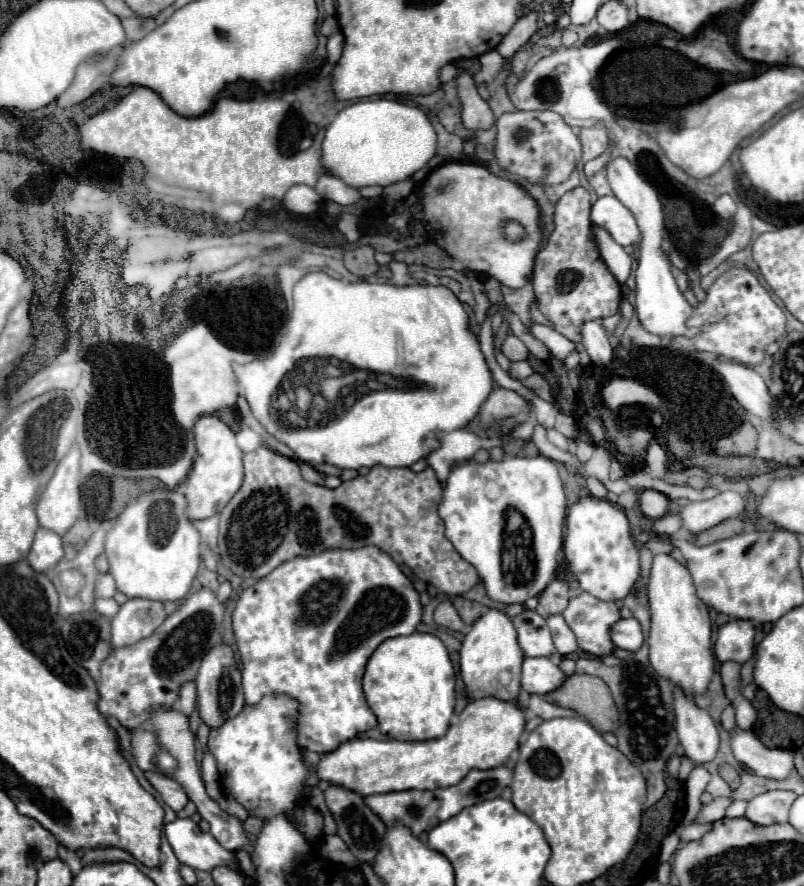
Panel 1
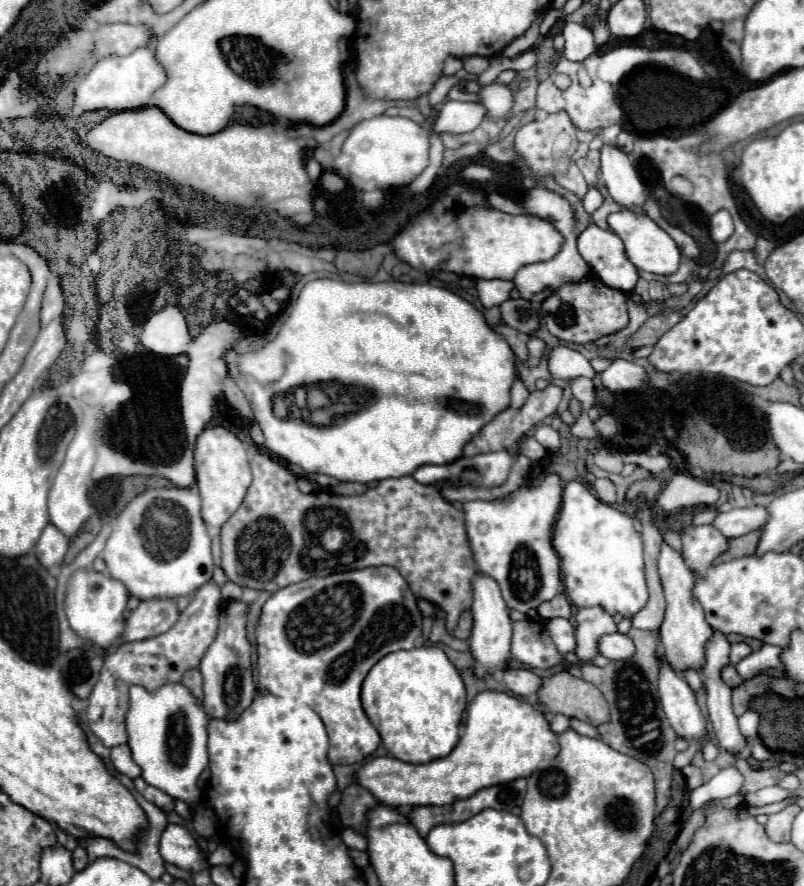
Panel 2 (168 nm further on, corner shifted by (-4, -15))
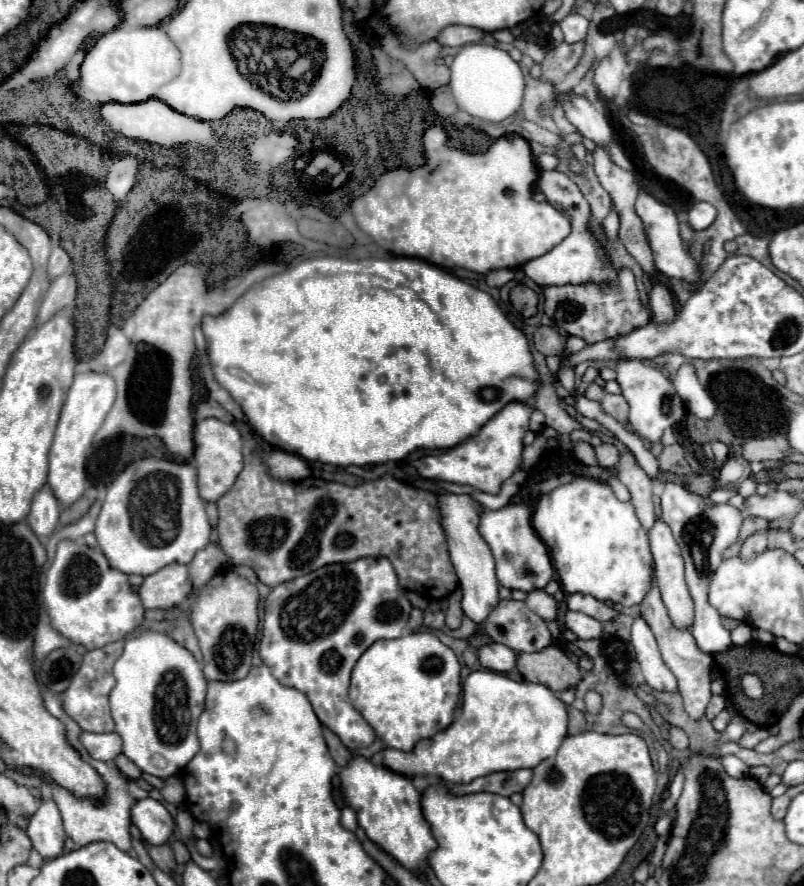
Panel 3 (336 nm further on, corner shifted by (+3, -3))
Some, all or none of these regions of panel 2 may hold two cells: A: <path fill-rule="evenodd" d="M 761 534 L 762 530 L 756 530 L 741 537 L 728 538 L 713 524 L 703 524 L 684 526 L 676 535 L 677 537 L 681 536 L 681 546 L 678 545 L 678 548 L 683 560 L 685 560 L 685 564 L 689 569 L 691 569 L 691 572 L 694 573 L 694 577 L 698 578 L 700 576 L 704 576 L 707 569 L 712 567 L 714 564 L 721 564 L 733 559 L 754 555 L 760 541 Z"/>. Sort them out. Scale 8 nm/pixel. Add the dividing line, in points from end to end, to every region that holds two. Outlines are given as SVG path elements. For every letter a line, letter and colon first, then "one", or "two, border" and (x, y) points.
A: two, border (730, 538), (728, 548), (714, 563)

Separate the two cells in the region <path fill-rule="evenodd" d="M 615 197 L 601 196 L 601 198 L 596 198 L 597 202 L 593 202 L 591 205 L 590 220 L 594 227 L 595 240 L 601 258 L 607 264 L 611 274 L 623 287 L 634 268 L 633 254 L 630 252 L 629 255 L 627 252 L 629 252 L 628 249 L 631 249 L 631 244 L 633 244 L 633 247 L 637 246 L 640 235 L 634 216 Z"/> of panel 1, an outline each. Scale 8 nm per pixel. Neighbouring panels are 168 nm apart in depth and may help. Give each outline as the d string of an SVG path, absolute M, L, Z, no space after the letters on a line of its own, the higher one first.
M601 196L591 205L590 220L593 227L602 228L616 244L627 249L637 246L640 235L631 212L619 203L616 196Z
M594 227L594 234L596 244L601 253L601 258L607 264L607 268L616 280L620 282L623 287L630 274L633 272L634 259L633 254L627 254L629 250L619 244L616 244L615 240L611 239L608 232L602 230L602 228Z

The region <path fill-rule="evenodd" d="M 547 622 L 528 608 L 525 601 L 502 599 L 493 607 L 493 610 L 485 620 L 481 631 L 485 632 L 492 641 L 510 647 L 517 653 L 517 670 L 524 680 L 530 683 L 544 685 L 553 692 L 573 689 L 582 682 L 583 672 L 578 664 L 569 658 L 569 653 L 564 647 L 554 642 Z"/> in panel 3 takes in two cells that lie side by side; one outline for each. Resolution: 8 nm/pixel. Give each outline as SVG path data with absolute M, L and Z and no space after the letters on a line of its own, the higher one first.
M511 598L493 607L481 631L517 654L534 653L555 643L546 624L525 601Z
M558 643L542 651L517 654L517 670L524 680L544 685L553 692L573 689L582 682L583 672Z

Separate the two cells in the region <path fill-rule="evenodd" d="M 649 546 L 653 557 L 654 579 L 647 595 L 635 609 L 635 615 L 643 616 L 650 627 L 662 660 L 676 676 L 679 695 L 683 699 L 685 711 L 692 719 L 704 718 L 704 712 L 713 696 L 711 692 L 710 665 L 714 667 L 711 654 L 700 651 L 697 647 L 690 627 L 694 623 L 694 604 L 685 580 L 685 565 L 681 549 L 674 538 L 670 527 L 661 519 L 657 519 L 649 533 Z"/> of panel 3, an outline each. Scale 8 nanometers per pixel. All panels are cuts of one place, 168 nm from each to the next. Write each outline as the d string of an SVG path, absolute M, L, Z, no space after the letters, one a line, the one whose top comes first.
M659 518L654 522L649 533L649 546L653 557L654 580L660 588L661 599L668 610L672 626L675 629L690 630L694 623L694 604L685 580L685 565L681 549L670 527Z
M654 579L651 580L651 587L647 595L636 607L635 615L643 616L654 638L656 638L658 648L662 654L662 660L676 676L679 695L683 699L685 711L692 719L699 720L699 718L704 718L704 712L713 696L710 689L711 676L713 675L713 671L710 672L710 665L714 667L713 656L700 651L695 643L694 636L689 630L675 629L672 626L668 610L666 610L661 599L660 588Z

